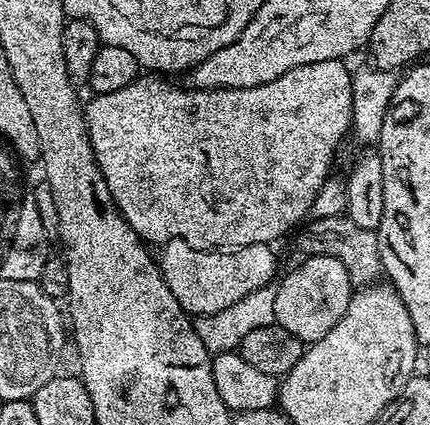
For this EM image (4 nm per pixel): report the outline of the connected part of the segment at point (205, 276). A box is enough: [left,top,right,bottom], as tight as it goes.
[159,240,277,317]

